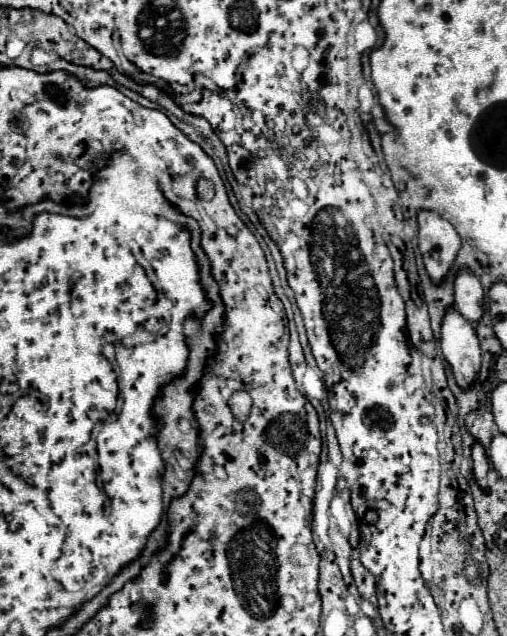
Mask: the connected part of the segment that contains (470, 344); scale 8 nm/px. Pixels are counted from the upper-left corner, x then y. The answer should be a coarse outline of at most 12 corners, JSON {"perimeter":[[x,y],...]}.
{"perimeter":[[456,310],[442,320],[440,348],[468,390],[480,372],[480,342]]}

